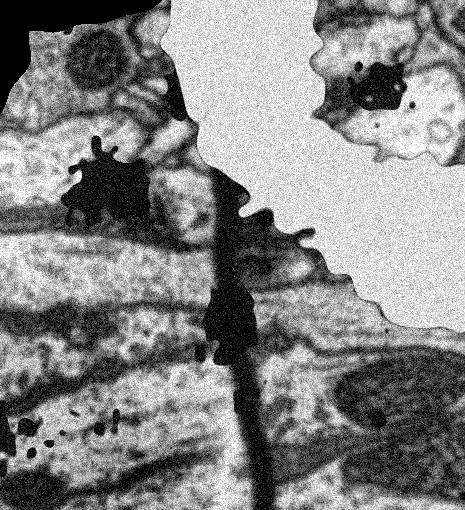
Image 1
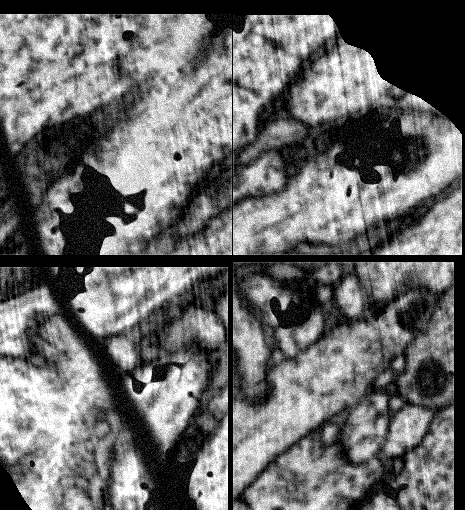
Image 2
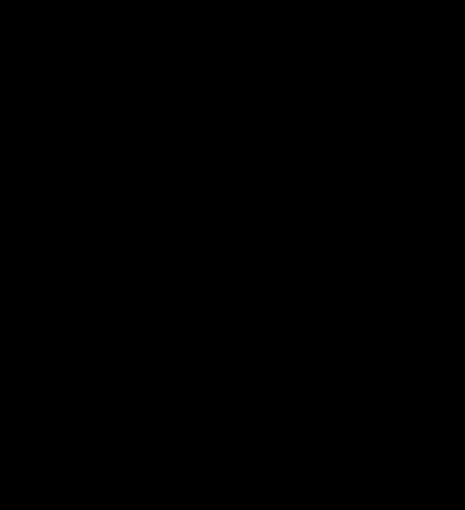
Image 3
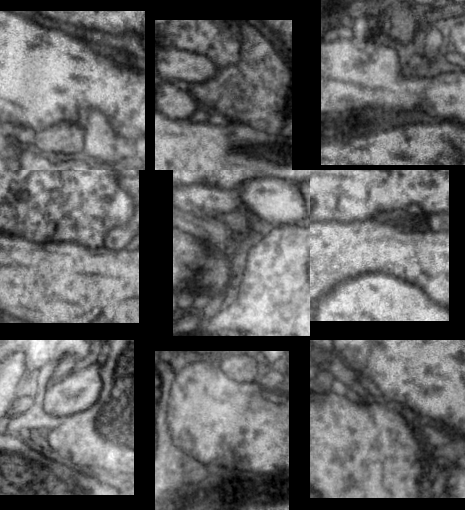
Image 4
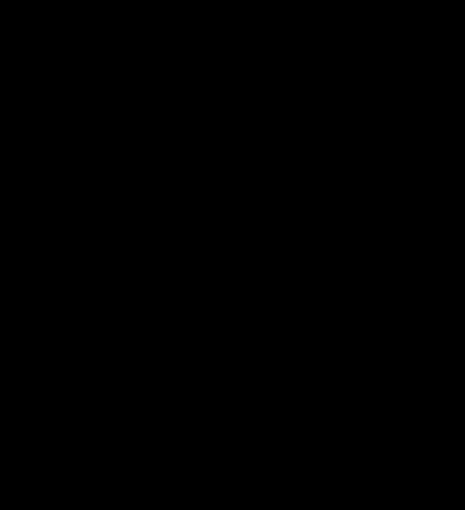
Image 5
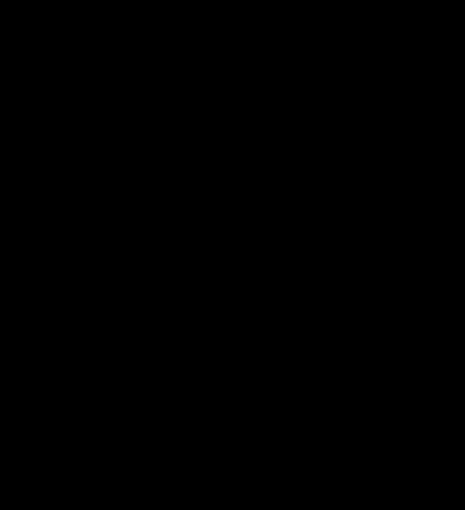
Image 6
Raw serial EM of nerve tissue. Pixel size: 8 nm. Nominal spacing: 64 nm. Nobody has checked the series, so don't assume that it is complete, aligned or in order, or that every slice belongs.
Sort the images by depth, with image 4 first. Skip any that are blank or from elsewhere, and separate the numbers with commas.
4, 2, 1

